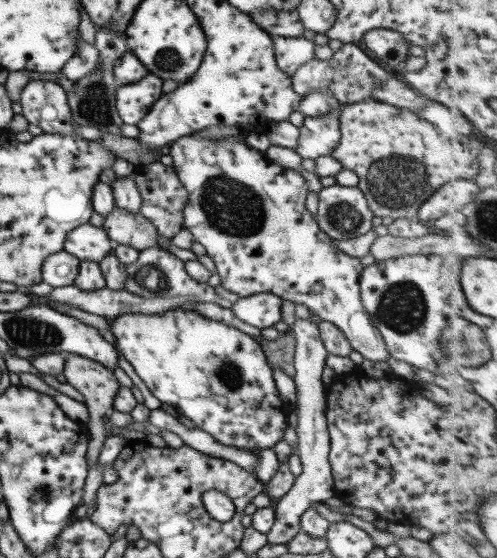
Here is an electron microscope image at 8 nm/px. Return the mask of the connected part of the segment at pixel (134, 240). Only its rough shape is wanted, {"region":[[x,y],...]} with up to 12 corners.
{"region":[[115,206],[102,228],[114,245],[158,246],[158,232],[140,211]]}

